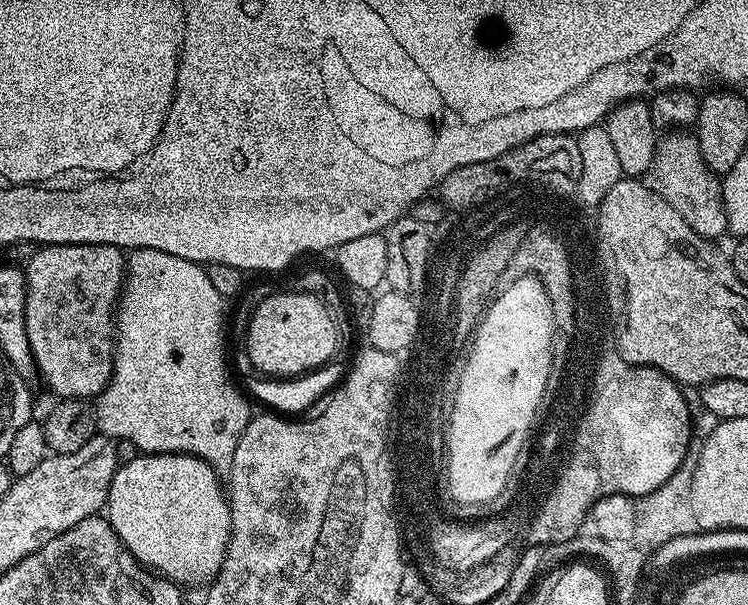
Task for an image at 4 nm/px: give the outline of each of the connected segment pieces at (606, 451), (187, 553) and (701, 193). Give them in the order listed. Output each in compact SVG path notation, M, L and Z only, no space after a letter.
M626 363L624 376L600 376L600 388L596 388L596 404L592 404L592 412L588 412L588 420L584 420L584 428L580 428L580 444L576 444L576 448L580 448L580 472L584 472L584 509L590 512L593 505L602 497L613 496L618 493L626 496L644 496L656 491L660 485L671 481L676 476L674 474L686 456L693 433L689 399L682 392L683 389L676 381L656 368L642 368Z
M157 452L155 454L136 454L133 460L128 460L125 464L123 461L117 467L114 478L110 482L106 518L110 522L114 534L118 534L118 538L122 538L122 542L130 550L130 554L134 554L134 558L139 564L144 565L145 568L151 570L155 575L162 576L166 580L171 580L174 584L181 586L187 586L187 584L207 585L215 580L219 574L224 556L228 553L228 543L232 533L232 506L229 497L226 495L226 488L222 483L221 473L217 472L215 468L211 468L207 462L197 456L190 456L179 452Z
M672 130L657 139L650 176L656 179L655 187L664 200L670 202L682 218L686 218L690 230L713 242L719 241L719 236L728 232L721 177L706 166L702 150L691 131Z

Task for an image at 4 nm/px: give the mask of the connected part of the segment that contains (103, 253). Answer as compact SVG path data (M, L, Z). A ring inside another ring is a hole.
M45 244L37 247L36 252L28 260L28 268L23 269L24 281L26 282L26 338L30 338L30 350L32 351L32 357L36 363L36 370L39 379L44 379L44 384L50 391L56 395L56 398L63 398L65 400L87 400L91 401L93 398L99 397L108 383L112 381L112 363L116 357L116 309L118 307L118 301L120 299L121 291L124 287L124 277L126 275L126 252L125 249L116 248L113 244Z

